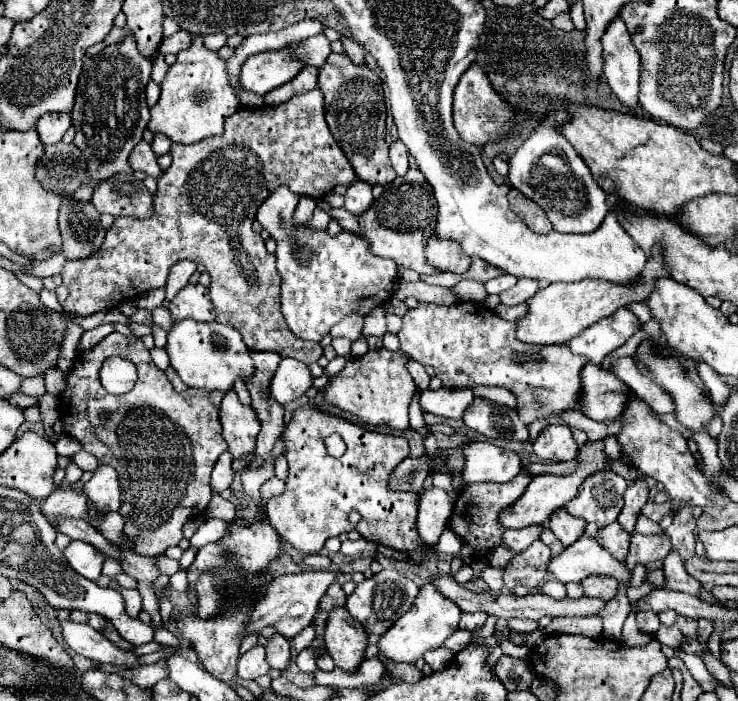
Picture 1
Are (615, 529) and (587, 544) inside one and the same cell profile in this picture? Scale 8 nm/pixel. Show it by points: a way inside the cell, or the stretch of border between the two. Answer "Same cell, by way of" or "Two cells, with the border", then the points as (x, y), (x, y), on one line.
Two cells, with the border (600, 529), (598, 531), (598, 541), (608, 551), (610, 551), (610, 553), (613, 554), (615, 558), (625, 561)

